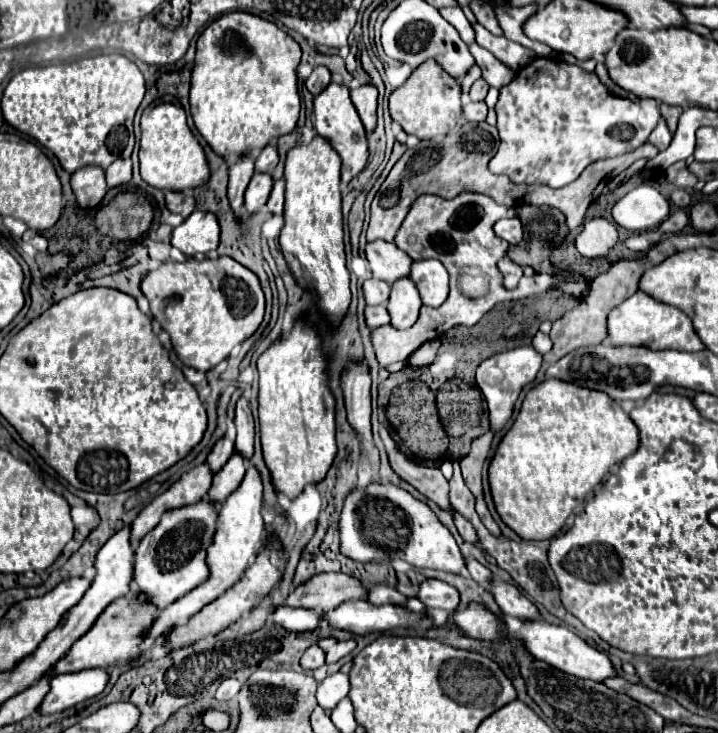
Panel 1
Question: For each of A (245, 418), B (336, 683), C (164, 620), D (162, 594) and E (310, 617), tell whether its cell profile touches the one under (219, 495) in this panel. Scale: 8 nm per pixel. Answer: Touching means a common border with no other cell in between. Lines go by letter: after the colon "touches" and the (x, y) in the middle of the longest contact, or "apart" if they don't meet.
A: touches (242, 454)
B: apart
C: touches (237, 487)
D: touches (212, 501)
E: apart

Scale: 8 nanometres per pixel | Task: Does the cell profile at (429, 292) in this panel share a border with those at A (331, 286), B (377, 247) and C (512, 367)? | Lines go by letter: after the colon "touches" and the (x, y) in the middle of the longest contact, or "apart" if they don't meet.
A: apart
B: touches (409, 268)
C: apart

